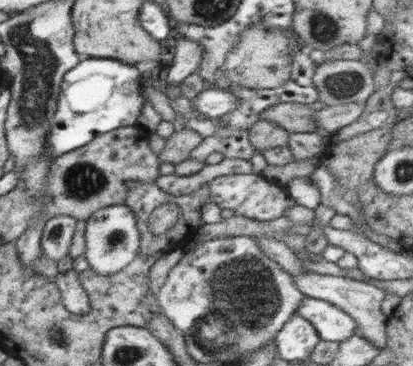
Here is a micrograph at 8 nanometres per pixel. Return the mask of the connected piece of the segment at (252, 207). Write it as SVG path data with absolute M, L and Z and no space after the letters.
M258 173L232 174L218 176L208 182L210 198L214 206L220 209L229 208L237 216L246 216L253 220L270 221L284 216L284 212L294 204L284 186L270 183Z

